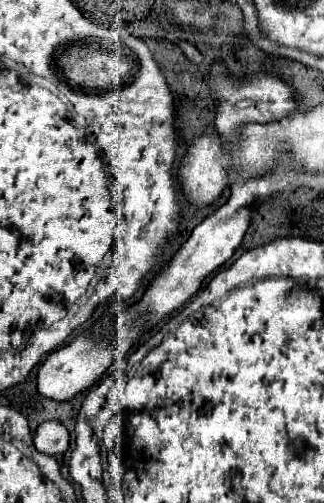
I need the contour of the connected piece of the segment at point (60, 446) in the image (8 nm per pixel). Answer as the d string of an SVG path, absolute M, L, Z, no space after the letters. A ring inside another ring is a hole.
M46 421L34 433L34 447L44 455L62 455L70 447L70 435L62 423Z

